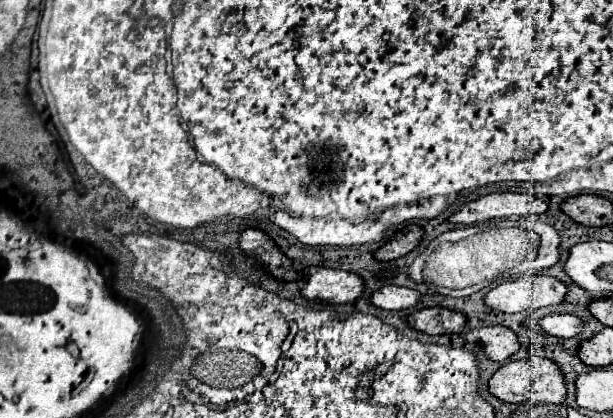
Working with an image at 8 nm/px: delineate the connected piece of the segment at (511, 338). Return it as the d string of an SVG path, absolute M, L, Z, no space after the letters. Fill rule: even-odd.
M484 326L484 328L476 328L476 330L468 330L464 334L464 340L482 346L486 358L490 358L494 362L504 362L514 352L518 352L516 334L504 326Z

